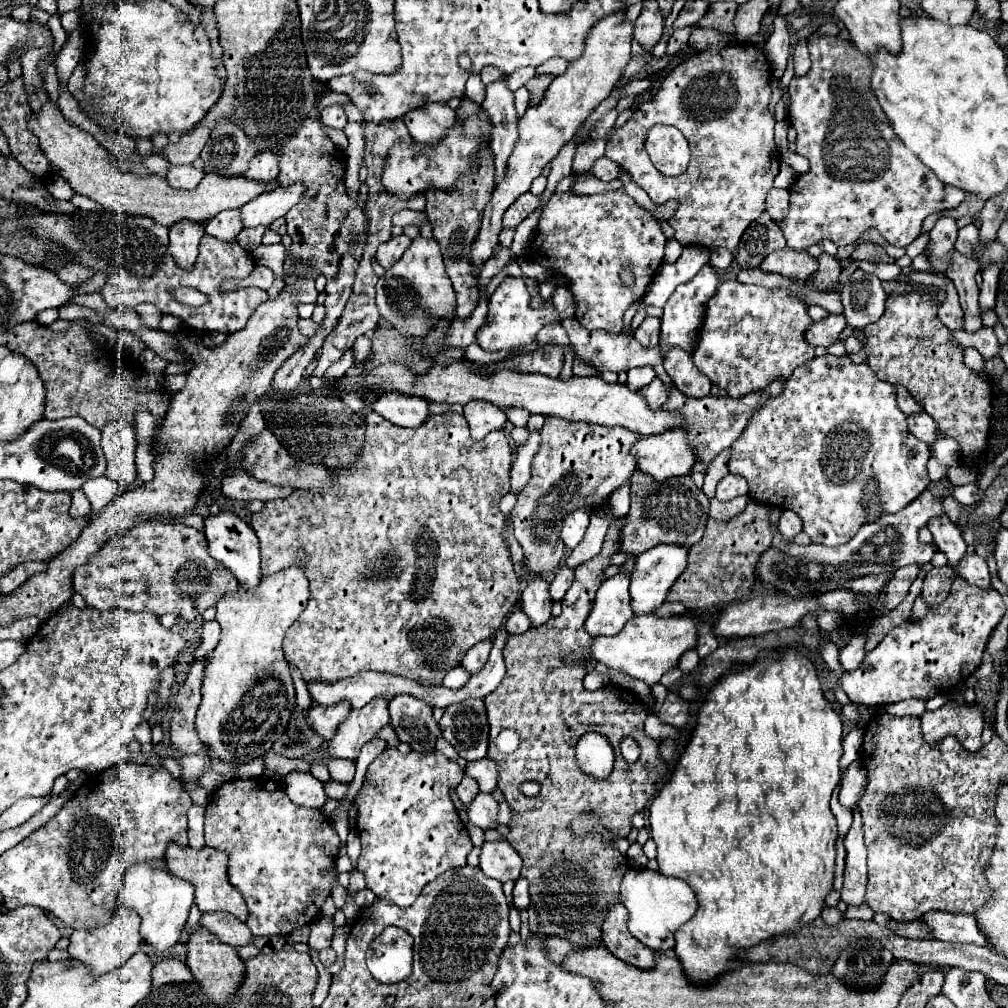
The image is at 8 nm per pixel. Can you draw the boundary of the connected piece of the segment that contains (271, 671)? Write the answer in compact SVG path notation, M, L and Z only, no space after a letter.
M300 550L292 566L262 576L254 590L240 584L236 592L224 594L216 604L216 620L222 626L222 634L206 664L202 702L196 714L196 730L200 740L210 748L212 758L234 764L252 762L264 756L280 738L280 732L286 730L296 704L290 666L282 652L282 638L308 602L304 566L306 554Z

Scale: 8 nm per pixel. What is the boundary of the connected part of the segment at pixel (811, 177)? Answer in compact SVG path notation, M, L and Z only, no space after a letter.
M812 36L808 46L812 66L804 76L792 78L790 82L790 122L798 132L796 152L810 160L810 172L798 176L790 188L790 212L780 222L786 244L794 250L806 250L808 246L818 244L818 240L828 238L836 246L846 246L864 230L876 228L890 244L906 248L920 236L922 222L928 214L956 208L966 192L940 182L936 174L932 174L932 170L928 170L928 166L924 166L896 138L868 86L872 66L866 54L862 54L850 40L828 36Z

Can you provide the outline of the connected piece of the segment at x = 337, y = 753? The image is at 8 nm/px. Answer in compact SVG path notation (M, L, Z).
M372 702L360 710L350 710L348 718L336 728L332 740L326 742L326 752L332 758L356 760L360 748L374 740L388 722L388 702Z

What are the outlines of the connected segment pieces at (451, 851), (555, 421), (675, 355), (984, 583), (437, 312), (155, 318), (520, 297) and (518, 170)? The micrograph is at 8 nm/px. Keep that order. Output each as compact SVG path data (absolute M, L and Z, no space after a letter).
M386 748L366 772L366 786L360 790L356 804L358 804L358 836L362 840L362 852L358 858L358 870L366 876L368 888L384 900L398 904L400 908L410 906L420 890L436 880L442 872L460 868L466 864L466 856L472 850L470 836L462 826L454 804L448 796L450 788L456 788L464 776L464 770L444 758L438 750L428 752L408 752L402 754L396 748Z
M548 416L542 430L544 444L540 444L532 462L530 482L518 494L518 502L510 512L514 536L526 554L526 566L538 576L556 570L564 558L564 542L560 540L562 518L578 508L590 512L602 506L616 488L630 480L636 470L630 448L640 438L636 432L618 426L568 422L556 416Z
M670 346L664 354L664 368L668 372L668 376L674 380L674 386L692 398L702 398L710 394L712 382L700 374L696 370L696 366L692 364L692 358L686 350L678 348L678 346Z
M976 552L964 554L964 558L956 564L956 572L958 572L958 576L962 576L964 580L968 580L974 586L990 588L990 572L988 572L986 560L982 556L978 556Z
M414 238L406 248L404 256L386 270L386 274L376 284L376 304L384 320L392 322L402 334L420 336L428 330L428 320L424 316L444 316L452 318L456 312L456 294L452 282L446 274L440 246L434 238Z
M140 304L140 306L136 306L134 310L142 314L142 320L144 320L144 324L146 324L146 326L160 328L160 326L158 326L158 322L160 322L162 312L160 312L156 306L152 306L152 304Z
M508 276L492 294L490 298L490 308L488 308L488 316L484 320L484 324L480 326L478 334L476 334L476 342L482 350L488 352L498 352L498 350L510 350L510 348L518 348L518 346L526 346L532 344L538 330L548 324L548 322L558 322L560 316L556 312L556 308L552 306L552 302L548 302L544 308L532 308L530 306L530 292L524 284L522 278L514 278Z
M614 14L612 18L600 22L600 26L594 26L592 34L588 34L586 50L582 52L580 58L570 62L568 70L552 80L548 86L544 100L538 106L530 106L526 114L518 122L518 140L514 144L514 150L508 158L506 172L502 180L496 184L490 202L484 208L482 214L482 226L472 242L470 248L470 262L472 270L480 270L484 262L492 256L494 244L498 244L498 234L502 230L502 216L508 210L508 206L522 196L524 192L530 190L530 184L534 178L538 178L544 170L546 164L550 164L560 148L576 134L580 124L588 118L588 114L604 100L610 96L614 90L620 70L624 70L624 62L628 62L630 50L630 40L632 40L632 24L624 22L620 14Z

